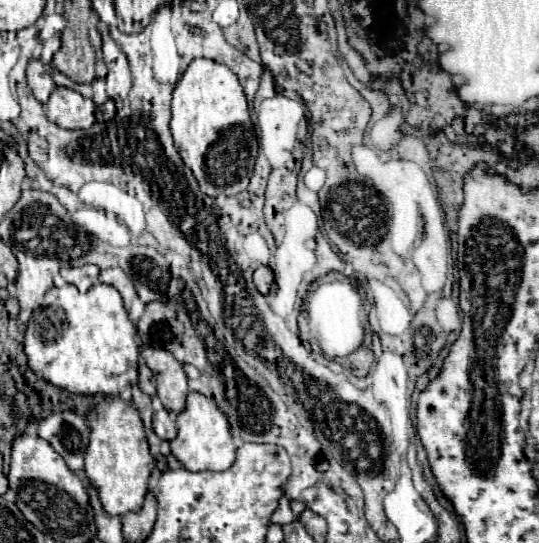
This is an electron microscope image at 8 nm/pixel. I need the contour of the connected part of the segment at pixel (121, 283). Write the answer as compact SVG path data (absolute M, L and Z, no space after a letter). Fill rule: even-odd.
M115 267L115 269L103 269L103 271L99 273L99 281L101 281L101 283L107 283L107 285L113 285L113 287L121 293L125 307L127 307L127 309L131 307L131 301L137 297L137 293L135 293L135 289L133 289L131 279L129 279L119 267Z

